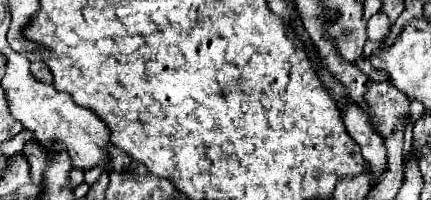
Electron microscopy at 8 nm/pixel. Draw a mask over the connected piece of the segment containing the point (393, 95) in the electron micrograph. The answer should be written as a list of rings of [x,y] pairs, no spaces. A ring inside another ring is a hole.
[[[372,82],[366,94],[366,102],[372,108],[374,124],[382,132],[382,136],[388,136],[394,128],[394,124],[408,112],[410,100],[406,94],[396,90],[390,82]]]

